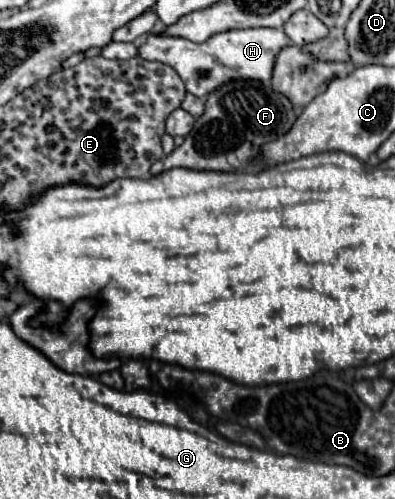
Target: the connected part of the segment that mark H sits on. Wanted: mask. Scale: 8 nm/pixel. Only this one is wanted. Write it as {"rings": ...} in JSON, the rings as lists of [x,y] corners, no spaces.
{"rings":[[[240,29],[240,31],[224,31],[212,35],[204,43],[192,43],[182,37],[166,37],[150,31],[146,43],[140,45],[140,57],[148,61],[160,61],[182,77],[186,91],[206,99],[206,95],[230,79],[258,79],[266,81],[272,77],[274,61],[280,49],[288,47],[290,39],[282,29]]]}

